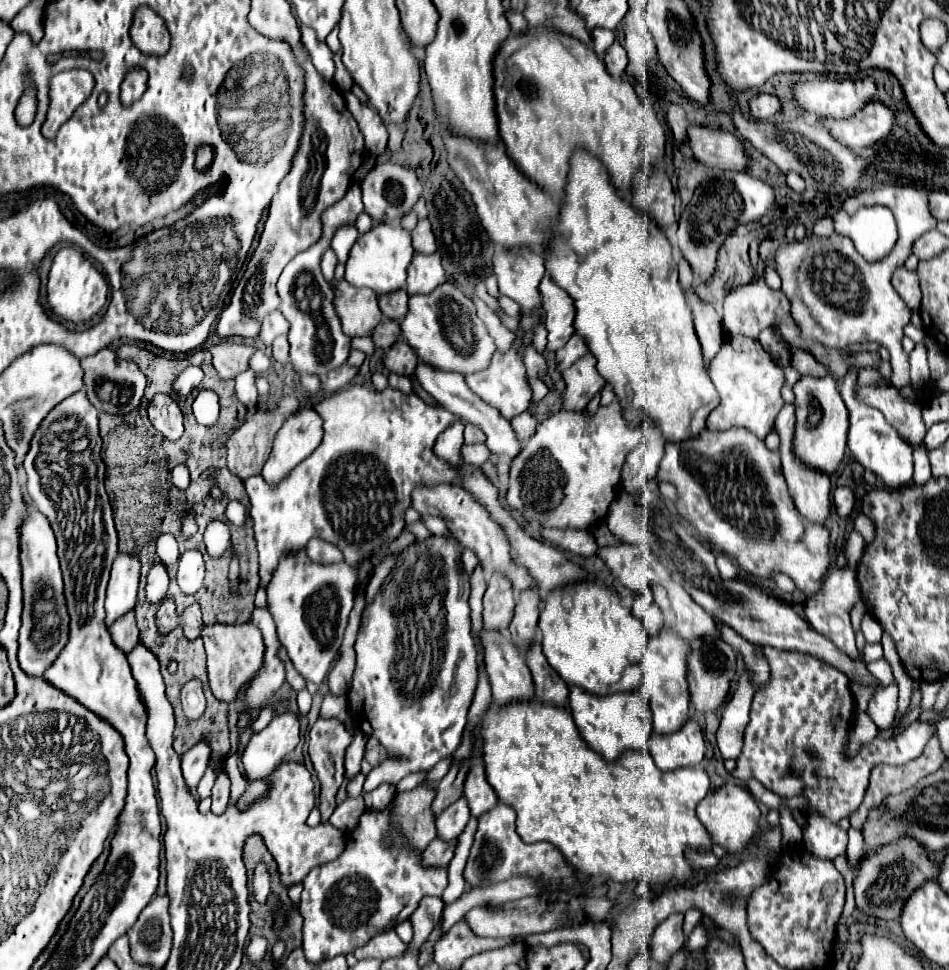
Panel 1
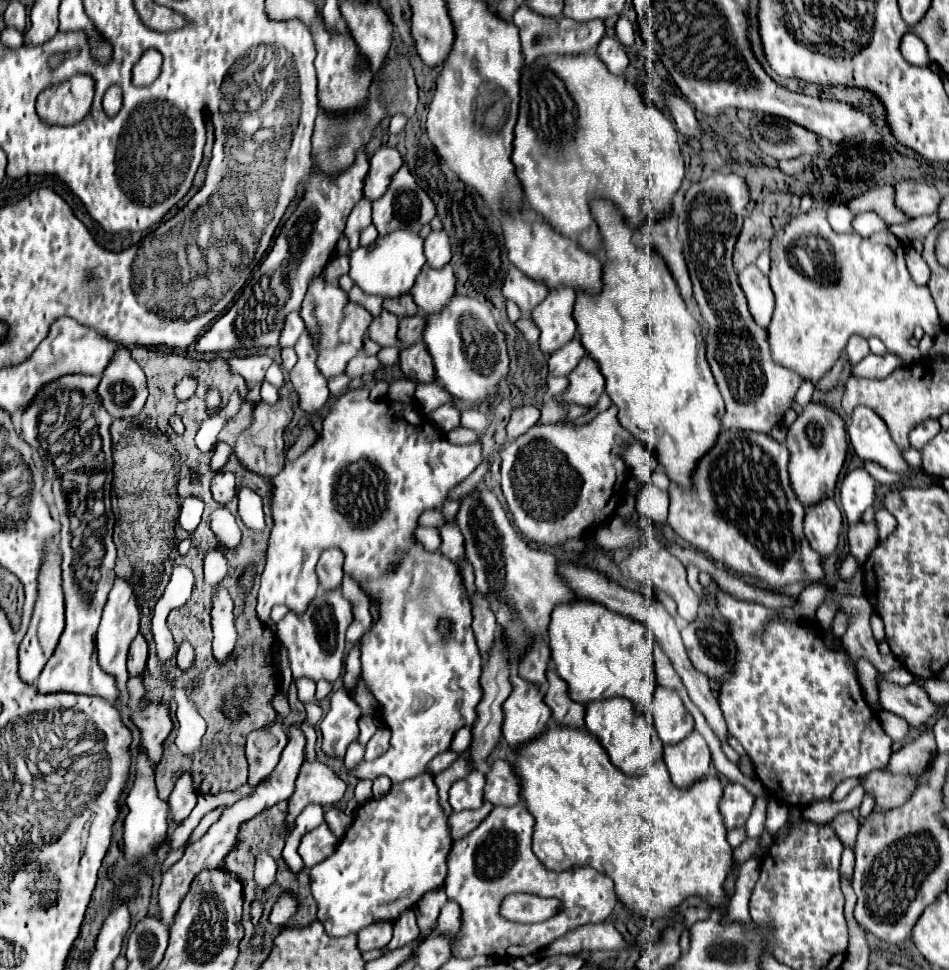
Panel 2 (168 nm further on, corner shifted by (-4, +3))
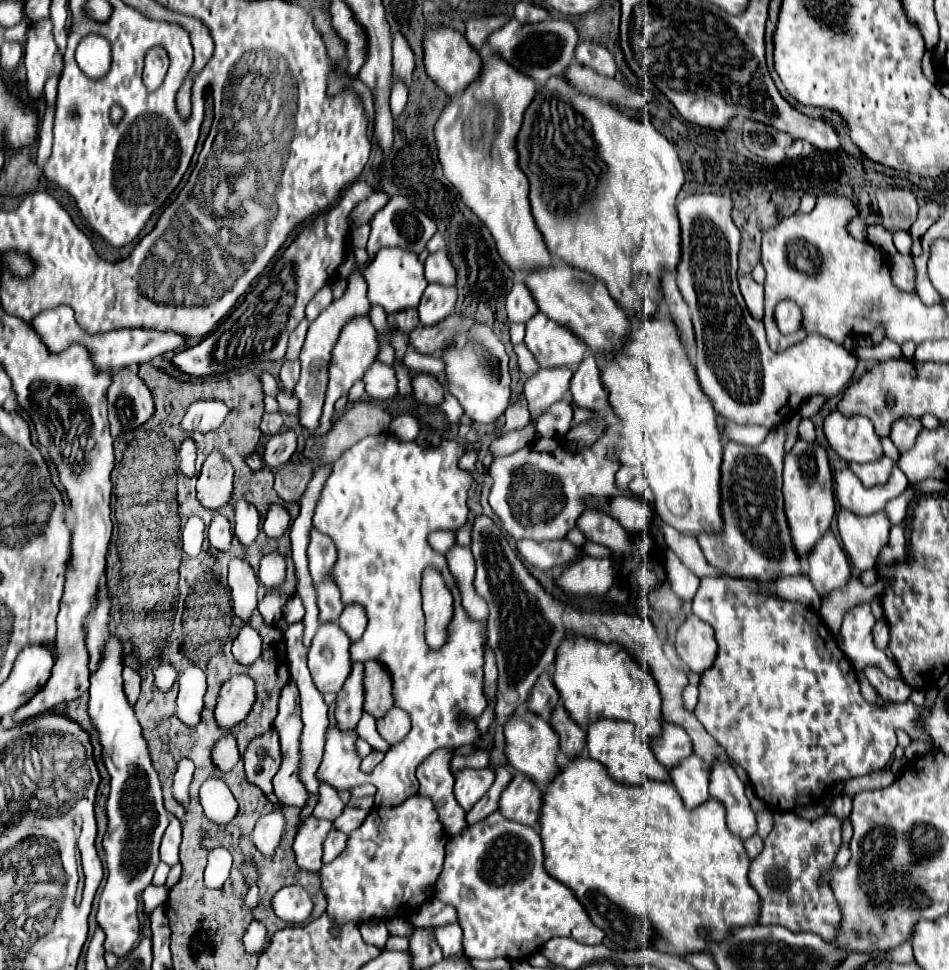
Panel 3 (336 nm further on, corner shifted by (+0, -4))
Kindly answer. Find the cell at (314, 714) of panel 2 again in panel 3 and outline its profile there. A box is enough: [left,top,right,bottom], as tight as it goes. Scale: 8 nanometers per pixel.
[312,785,344,821]

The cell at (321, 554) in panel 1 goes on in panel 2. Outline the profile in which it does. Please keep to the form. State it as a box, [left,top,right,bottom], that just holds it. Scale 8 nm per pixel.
[316,548,344,590]

